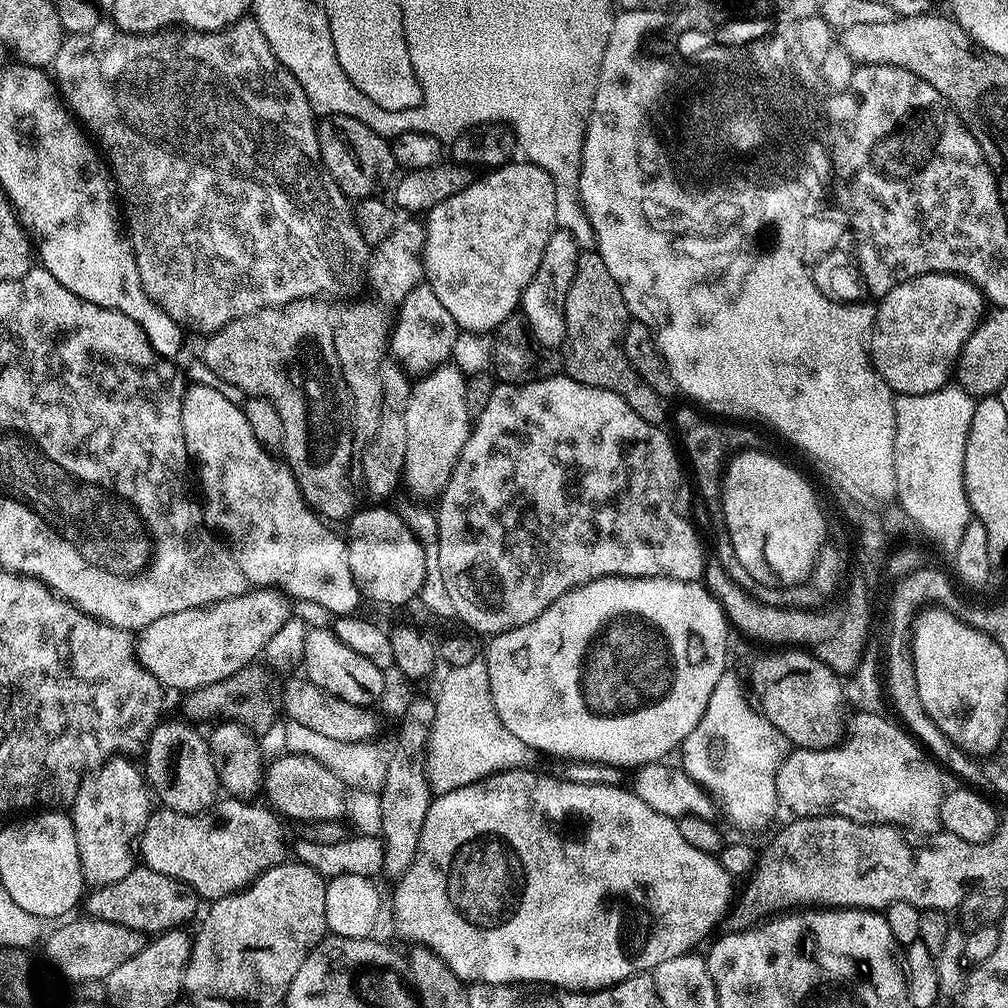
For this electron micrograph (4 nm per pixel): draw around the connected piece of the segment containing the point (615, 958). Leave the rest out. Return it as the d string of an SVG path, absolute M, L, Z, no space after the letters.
M525 767L509 768L506 772L496 772L493 776L488 776L484 780L479 780L473 784L467 784L461 788L455 788L449 792L439 793L433 799L430 810L426 812L426 822L422 824L422 838L418 842L418 850L416 857L409 868L408 873L399 881L400 884L396 888L396 920L404 927L404 932L408 936L413 936L413 941L419 945L432 949L433 952L444 959L446 964L450 966L453 974L460 980L465 982L475 982L478 984L546 984L557 988L567 988L569 992L597 992L599 988L611 988L613 984L622 982L631 976L639 976L641 974L651 973L652 969L657 968L662 962L666 962L670 958L678 958L679 956L689 955L693 951L692 948L699 942L703 936L711 937L713 935L712 927L716 923L723 921L730 911L730 905L734 900L734 888L732 892L732 883L734 877L719 864L717 857L710 852L700 852L694 846L690 846L690 842L686 842L686 838L682 838L682 830L679 823L669 814L658 814L658 810L654 810L651 806L646 806L646 802L642 802L642 798L636 796L635 791L628 786L617 786L614 784L579 784L578 782L570 782L563 778L555 780L552 776L536 777Z

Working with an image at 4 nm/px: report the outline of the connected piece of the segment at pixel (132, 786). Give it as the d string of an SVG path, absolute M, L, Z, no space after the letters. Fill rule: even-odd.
M117 754L93 768L78 786L78 794L70 805L82 874L89 885L97 888L130 874L134 845L154 811L154 796L141 765L132 760L135 759Z

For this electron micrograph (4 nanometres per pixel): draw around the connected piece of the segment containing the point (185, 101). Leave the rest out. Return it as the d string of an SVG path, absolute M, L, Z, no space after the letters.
M255 18L234 22L221 32L168 30L163 34L131 34L121 32L111 22L99 22L86 33L65 35L54 65L54 83L68 111L94 137L122 200L124 195L122 220L132 242L132 253L136 255L138 274L146 294L189 333L218 332L236 320L252 317L268 308L280 308L295 300L327 298L332 302L344 302L349 299L347 296L359 294L364 284L364 270L366 274L370 264L370 245L358 230L353 205L341 190L340 181L332 177L324 165L318 116L306 98L306 90L302 90L298 78L278 62Z

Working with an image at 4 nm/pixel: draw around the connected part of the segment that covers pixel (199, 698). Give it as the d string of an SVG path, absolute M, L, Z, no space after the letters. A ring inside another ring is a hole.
M250 663L220 682L189 691L183 697L185 698L184 710L186 712L184 714L191 719L198 718L200 720L208 720L216 714L222 714L221 716L240 721L244 728L257 736L263 736L271 730L278 708L276 698L278 684L273 674L275 675L273 669L265 663Z

